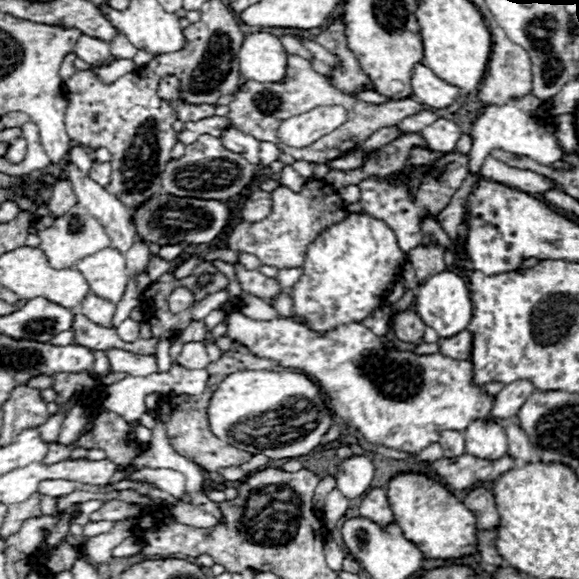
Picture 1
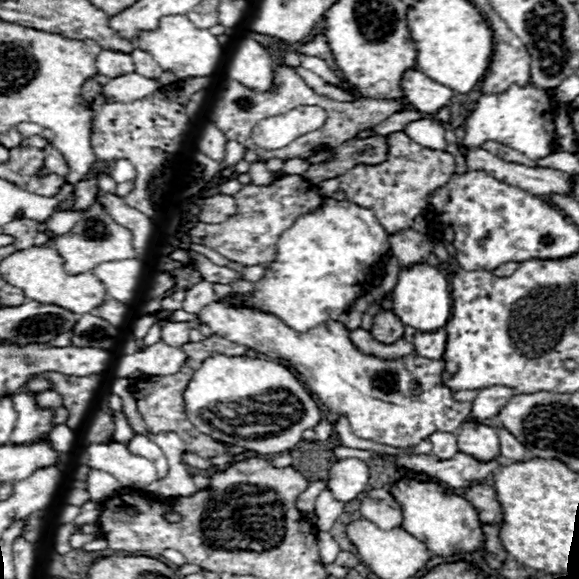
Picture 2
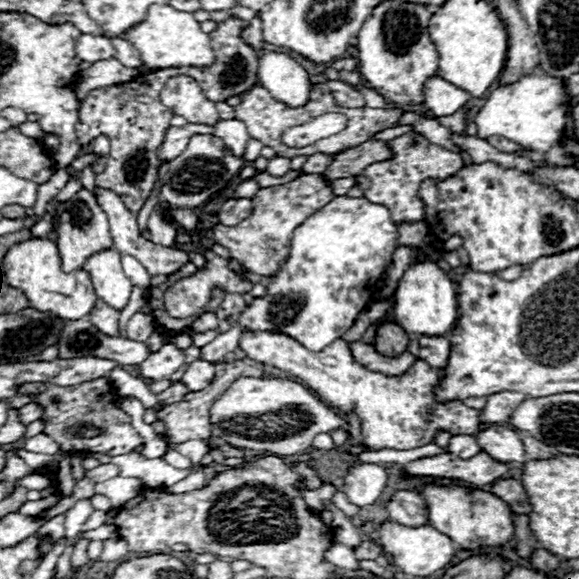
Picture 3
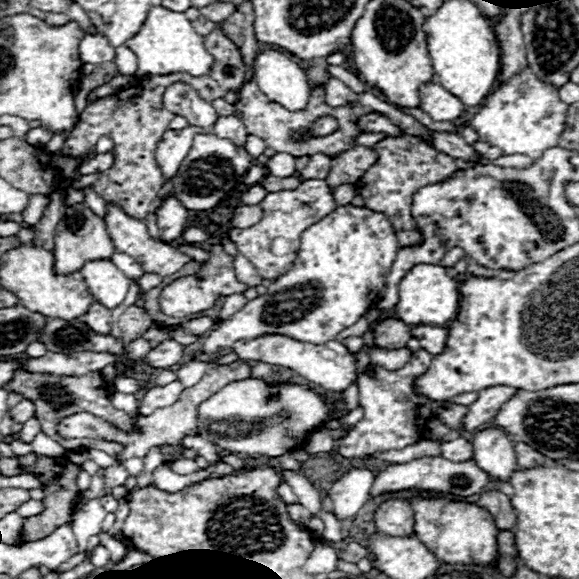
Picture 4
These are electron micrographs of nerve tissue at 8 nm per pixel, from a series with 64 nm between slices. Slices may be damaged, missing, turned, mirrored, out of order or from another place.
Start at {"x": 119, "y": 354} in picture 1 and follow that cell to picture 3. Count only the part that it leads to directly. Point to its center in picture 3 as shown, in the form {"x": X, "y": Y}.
{"x": 162, "y": 365}

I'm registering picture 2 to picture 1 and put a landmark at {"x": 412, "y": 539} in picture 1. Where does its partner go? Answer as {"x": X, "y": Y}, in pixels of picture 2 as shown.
{"x": 415, "y": 533}

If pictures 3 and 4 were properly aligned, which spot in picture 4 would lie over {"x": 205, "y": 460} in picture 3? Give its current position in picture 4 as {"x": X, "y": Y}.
{"x": 203, "y": 466}

